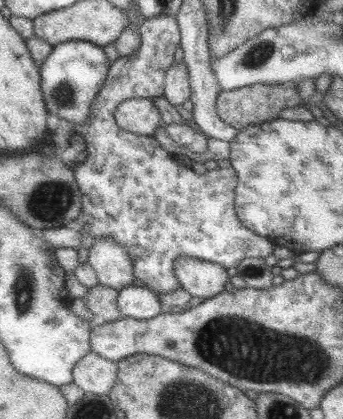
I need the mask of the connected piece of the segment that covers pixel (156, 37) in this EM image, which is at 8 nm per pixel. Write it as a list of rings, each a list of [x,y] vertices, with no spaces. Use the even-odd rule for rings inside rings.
[[[176,16],[145,18],[140,23],[139,32],[142,41],[137,53],[119,57],[111,64],[107,79],[91,104],[89,120],[83,122],[77,130],[85,141],[87,151],[85,161],[73,170],[83,205],[78,219],[84,222],[81,234],[89,231],[95,240],[113,237],[114,241],[127,249],[127,255],[133,263],[133,275],[143,281],[146,288],[149,287],[156,294],[171,293],[181,288],[181,282],[177,280],[173,269],[173,263],[179,256],[211,261],[225,268],[237,268],[239,262],[247,257],[269,257],[275,245],[271,239],[257,235],[239,221],[235,211],[235,186],[238,178],[231,165],[223,163],[217,169],[198,175],[193,169],[179,165],[172,153],[161,148],[154,135],[132,134],[117,125],[114,113],[122,101],[163,96],[165,74],[174,63],[177,48],[181,46]]]

